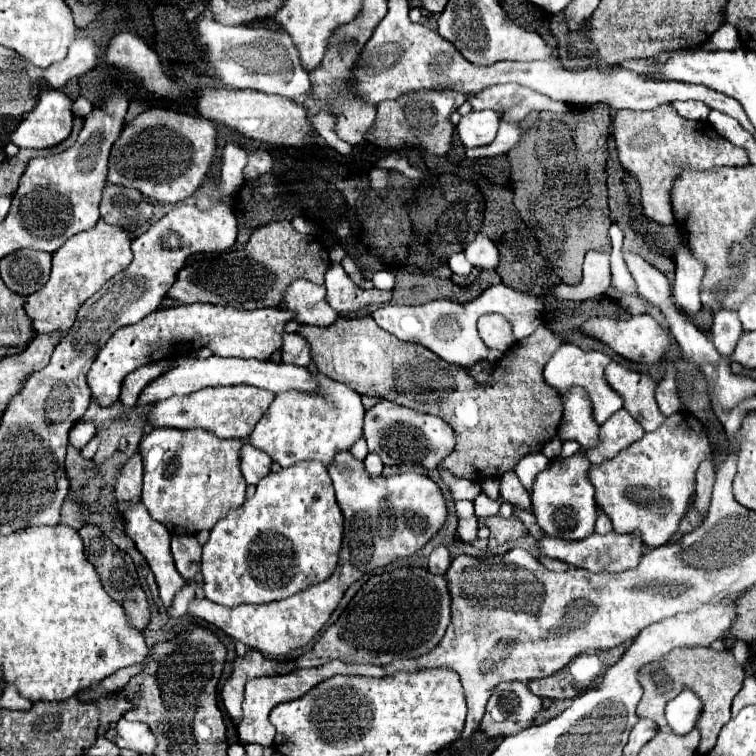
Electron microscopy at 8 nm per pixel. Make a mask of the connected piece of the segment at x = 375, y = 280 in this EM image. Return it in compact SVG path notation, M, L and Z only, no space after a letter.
M380 270L372 276L372 284L378 290L392 290L394 288L394 274L388 270Z

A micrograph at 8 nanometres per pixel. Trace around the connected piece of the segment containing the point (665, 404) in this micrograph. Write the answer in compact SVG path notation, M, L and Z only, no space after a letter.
M670 368L662 380L662 386L658 386L658 404L662 406L662 412L666 416L680 410L680 396L676 388L676 372Z

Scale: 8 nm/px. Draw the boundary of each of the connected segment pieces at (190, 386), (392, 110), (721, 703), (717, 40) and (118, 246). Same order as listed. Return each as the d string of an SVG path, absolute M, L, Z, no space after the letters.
M182 356L178 358L178 366L174 370L164 372L156 380L152 380L138 396L136 406L146 406L154 404L160 400L166 400L176 394L192 394L198 392L206 386L232 386L232 384L250 384L258 386L270 392L288 392L288 390L298 390L298 392L316 392L318 380L314 374L310 374L308 368L296 366L296 364L274 364L274 362L262 362L262 360L244 360L244 358L220 358L220 356L210 356L206 360L200 358L190 358Z
M410 92L406 96L400 96L398 100L386 100L380 104L374 130L370 132L370 142L380 148L398 150L404 144L420 146L426 152L434 156L446 156L452 146L452 134L454 124L450 122L452 112L458 110L458 106L466 100L460 92Z
M710 646L674 648L670 652L670 656L666 656L666 660L660 660L660 662L654 662L654 664L648 664L646 668L642 668L640 684L644 688L644 696L638 706L638 716L654 720L662 728L662 726L666 726L664 708L666 708L668 700L672 700L682 690L692 690L704 702L702 712L696 720L696 728L704 736L704 752L710 752L718 740L720 728L730 720L730 706L732 706L734 696L740 692L742 682L744 682L744 670L738 668L734 654L730 650L716 652Z
M724 24L720 26L702 46L700 50L722 50L722 52L730 52L730 50L738 50L742 48L738 32L732 28L732 24Z
M100 220L92 230L80 232L64 242L64 246L54 252L52 258L52 274L50 280L36 292L36 296L50 296L52 284L54 290L62 296L70 294L94 294L102 284L106 284L112 276L122 272L132 262L130 250L130 234L126 230L114 228Z

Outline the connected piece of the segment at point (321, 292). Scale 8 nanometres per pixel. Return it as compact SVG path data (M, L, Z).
M294 280L290 284L282 306L294 312L302 324L330 326L338 318L338 312L326 304L326 288L306 280Z

